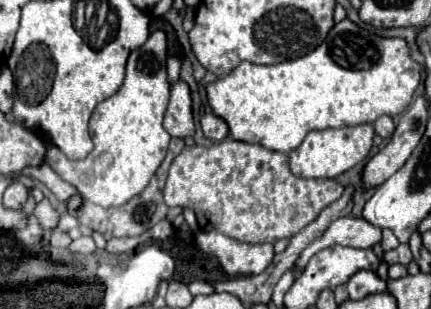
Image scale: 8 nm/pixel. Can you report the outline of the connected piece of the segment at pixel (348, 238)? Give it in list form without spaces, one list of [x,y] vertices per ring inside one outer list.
[[[354,216],[338,218],[338,220],[334,220],[334,222],[328,226],[326,234],[324,234],[320,240],[312,242],[312,244],[300,254],[300,258],[296,260],[296,268],[302,270],[302,268],[308,264],[308,260],[310,260],[316,252],[320,252],[320,250],[324,250],[324,248],[328,248],[328,246],[332,246],[332,244],[350,246],[350,248],[372,248],[374,244],[380,242],[380,238],[382,238],[380,232],[382,232],[382,230],[378,230],[378,228],[372,226],[372,224],[368,224],[364,218],[354,218]]]

